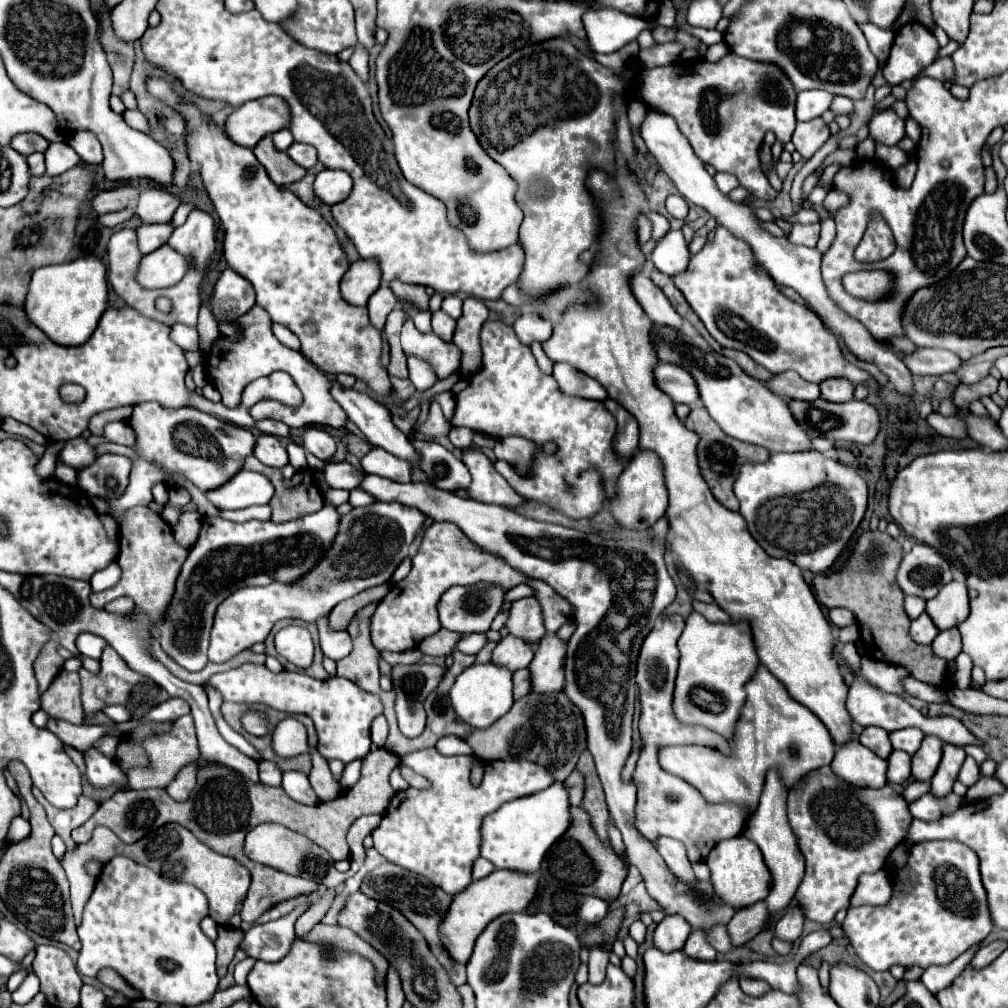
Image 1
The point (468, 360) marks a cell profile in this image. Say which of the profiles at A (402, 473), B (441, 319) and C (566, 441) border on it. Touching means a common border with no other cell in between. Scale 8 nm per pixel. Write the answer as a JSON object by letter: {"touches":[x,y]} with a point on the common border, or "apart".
{"A":"apart","B":{"touches":[454,330]},"C":{"touches":[480,347]}}

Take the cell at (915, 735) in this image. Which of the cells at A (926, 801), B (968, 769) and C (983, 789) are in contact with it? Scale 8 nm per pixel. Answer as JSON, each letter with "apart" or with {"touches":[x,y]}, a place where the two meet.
{"A":"apart","B":"apart","C":"apart"}

